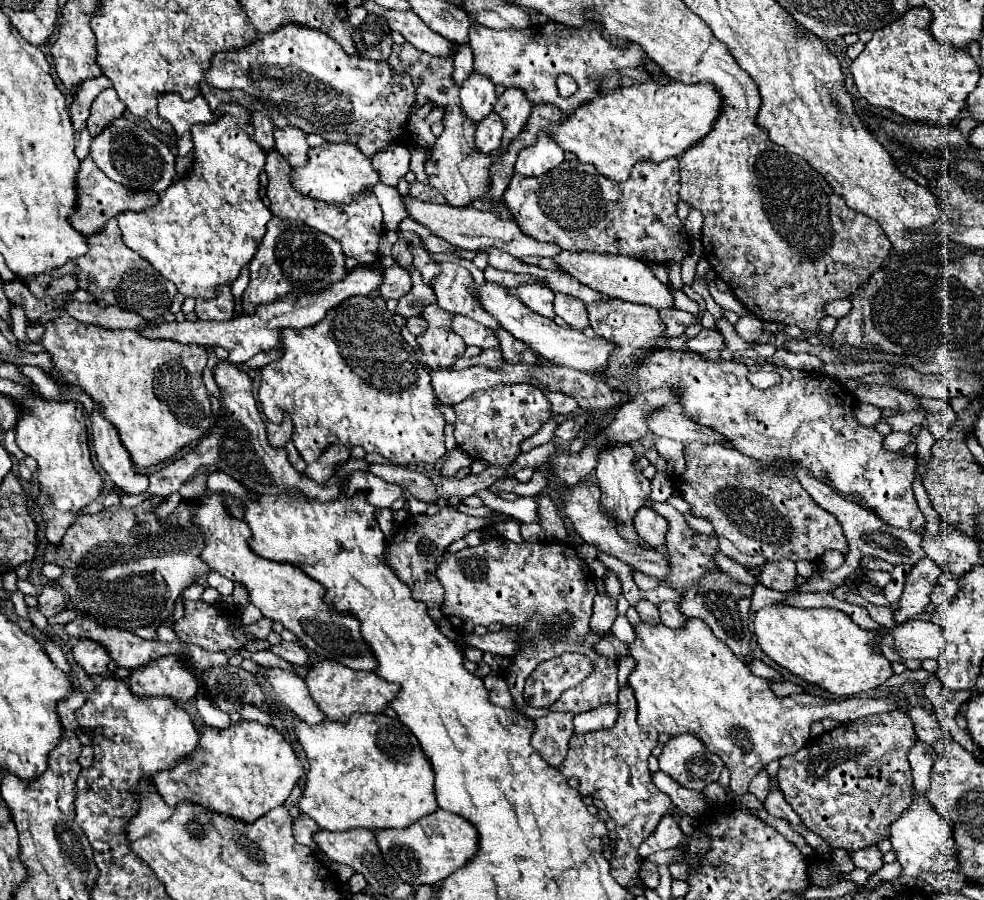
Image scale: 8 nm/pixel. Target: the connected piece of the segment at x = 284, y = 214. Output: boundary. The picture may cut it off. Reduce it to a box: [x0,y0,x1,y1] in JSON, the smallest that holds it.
[265,150,383,264]

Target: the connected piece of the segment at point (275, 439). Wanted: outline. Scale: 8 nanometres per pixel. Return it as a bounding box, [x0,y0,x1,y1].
[267,420,293,448]

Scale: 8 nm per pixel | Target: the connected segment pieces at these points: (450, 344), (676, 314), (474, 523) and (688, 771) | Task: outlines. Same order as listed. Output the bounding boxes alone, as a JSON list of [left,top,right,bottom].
[[417,304,463,368],[659,308,697,336],[387,508,511,608],[659,734,723,792]]

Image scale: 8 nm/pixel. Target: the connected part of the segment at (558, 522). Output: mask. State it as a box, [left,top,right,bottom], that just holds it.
[537,496,567,542]

